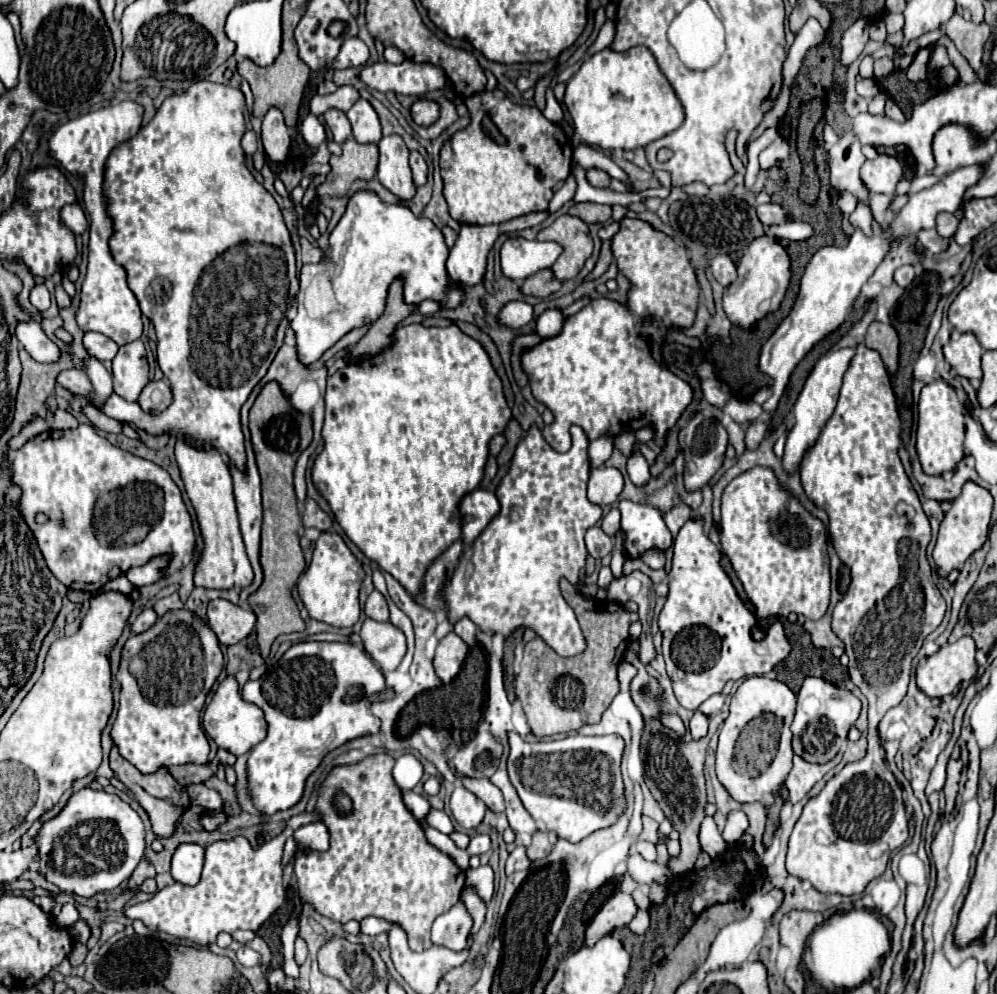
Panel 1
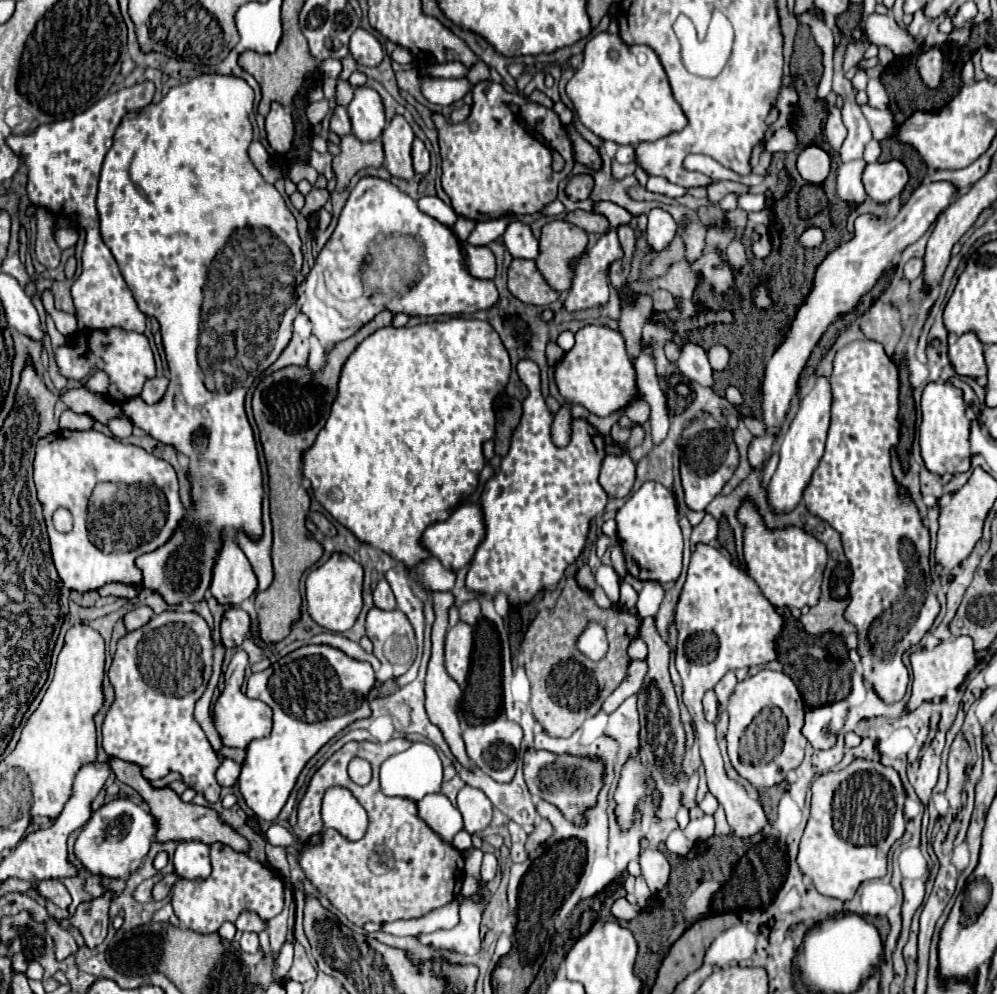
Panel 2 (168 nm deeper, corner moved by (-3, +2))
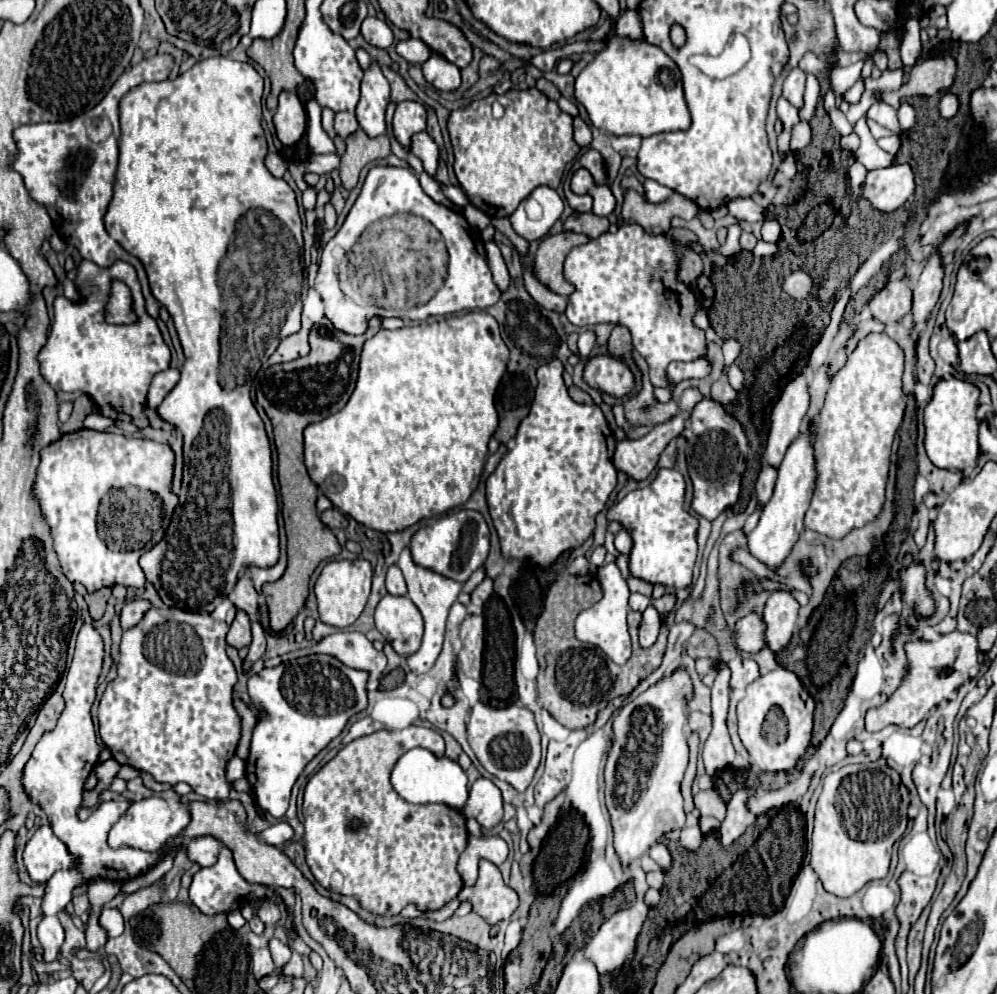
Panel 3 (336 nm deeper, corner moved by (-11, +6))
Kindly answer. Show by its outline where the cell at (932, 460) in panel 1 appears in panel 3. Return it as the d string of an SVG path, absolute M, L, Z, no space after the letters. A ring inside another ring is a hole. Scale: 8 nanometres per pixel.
M952 378L952 380L938 380L934 386L934 396L930 404L924 410L924 424L926 424L926 452L934 466L946 468L946 470L958 470L964 474L970 474L980 456L978 448L978 396L980 390L964 380Z

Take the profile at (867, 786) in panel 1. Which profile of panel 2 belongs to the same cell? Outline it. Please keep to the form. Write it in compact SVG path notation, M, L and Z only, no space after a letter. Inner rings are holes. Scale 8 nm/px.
M864 758L854 760L848 768L840 772L822 774L812 784L812 810L808 818L808 826L804 830L800 852L798 852L798 866L804 876L812 880L816 890L822 896L838 898L838 900L852 900L858 886L864 880L882 878L886 874L886 858L890 846L902 838L904 834L904 786L894 768L882 766L880 762L872 764Z

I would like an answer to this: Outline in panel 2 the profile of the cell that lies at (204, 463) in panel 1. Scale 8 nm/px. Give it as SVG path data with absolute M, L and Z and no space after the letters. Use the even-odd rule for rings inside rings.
M226 536L214 566L210 592L224 606L240 606L256 590L256 576L234 536Z

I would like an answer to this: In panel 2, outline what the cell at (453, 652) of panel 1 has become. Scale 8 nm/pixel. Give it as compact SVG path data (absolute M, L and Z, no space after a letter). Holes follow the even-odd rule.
M458 622L448 628L446 636L446 670L464 688L472 654L472 628L466 622Z

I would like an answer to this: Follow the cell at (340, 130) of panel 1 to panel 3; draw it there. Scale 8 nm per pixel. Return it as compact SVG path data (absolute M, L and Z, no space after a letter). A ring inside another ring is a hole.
M338 112L336 120L334 120L334 130L342 138L350 136L352 132L356 132L358 130L358 118L356 118L356 114L352 114L352 112Z

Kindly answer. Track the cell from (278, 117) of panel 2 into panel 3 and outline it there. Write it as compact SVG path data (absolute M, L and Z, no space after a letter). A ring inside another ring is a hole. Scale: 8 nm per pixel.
M294 92L280 94L280 104L274 114L276 136L284 146L296 144L306 130L306 110Z

